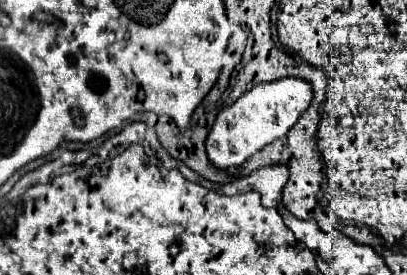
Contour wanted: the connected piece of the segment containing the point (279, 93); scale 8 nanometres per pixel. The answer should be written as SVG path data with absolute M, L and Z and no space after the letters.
M285 77L271 83L259 83L247 93L243 93L235 103L225 107L207 137L207 155L217 169L227 169L231 165L243 165L253 153L263 149L267 143L283 137L299 119L299 115L309 107L313 97L311 85L303 79Z

